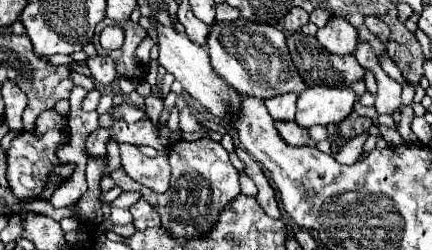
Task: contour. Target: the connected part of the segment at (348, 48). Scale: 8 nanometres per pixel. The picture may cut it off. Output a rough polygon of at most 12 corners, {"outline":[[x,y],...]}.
{"outline":[[341,16],[317,30],[331,54],[353,54],[357,30]]}

